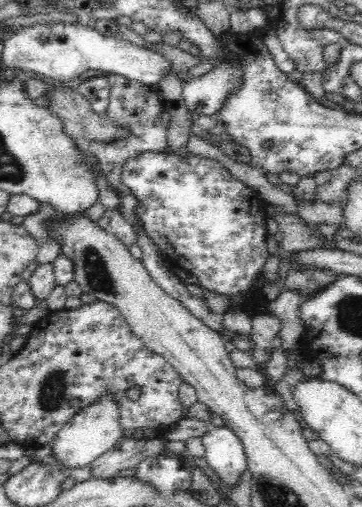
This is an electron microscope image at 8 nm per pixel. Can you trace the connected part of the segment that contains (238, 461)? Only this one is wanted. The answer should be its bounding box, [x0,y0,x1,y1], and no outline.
[202,426,247,486]

